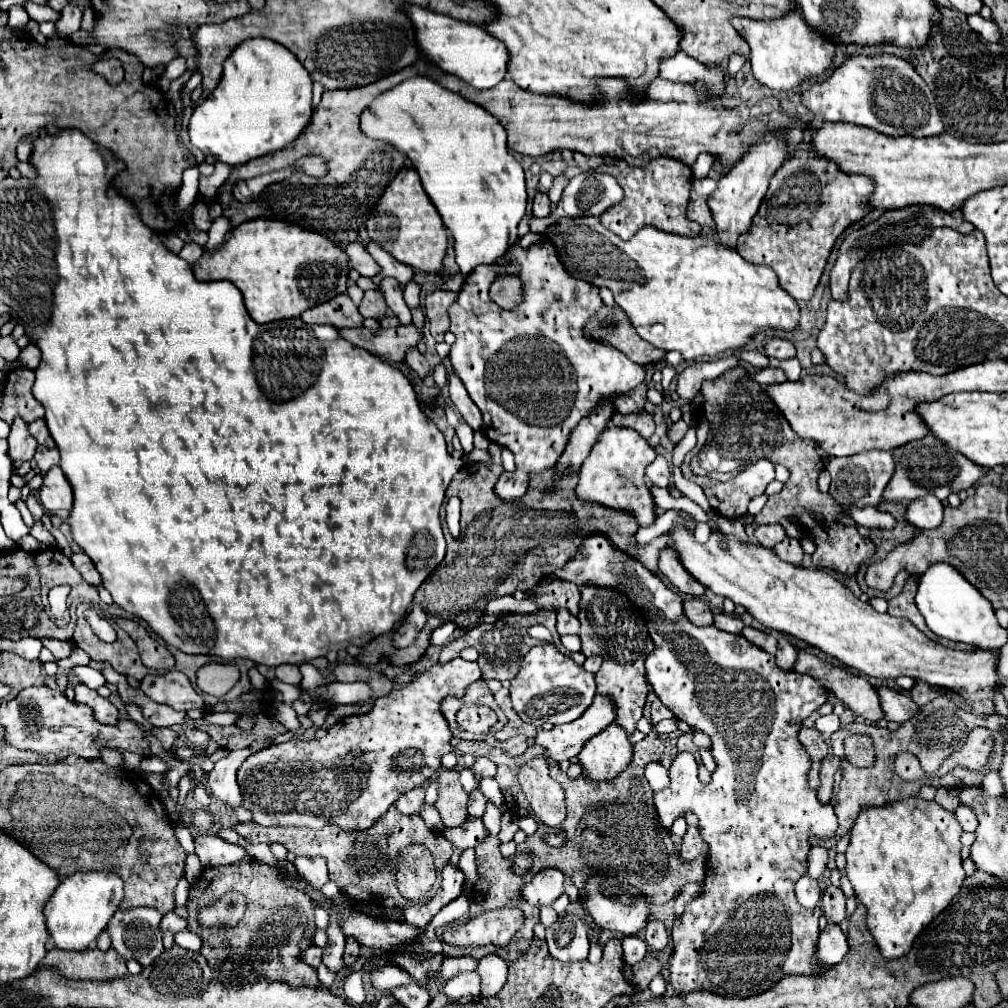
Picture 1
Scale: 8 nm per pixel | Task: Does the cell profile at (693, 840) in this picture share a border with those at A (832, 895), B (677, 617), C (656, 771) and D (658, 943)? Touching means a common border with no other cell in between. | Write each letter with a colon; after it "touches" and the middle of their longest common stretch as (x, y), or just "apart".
A: apart
B: touches (700, 832)
C: apart
D: apart

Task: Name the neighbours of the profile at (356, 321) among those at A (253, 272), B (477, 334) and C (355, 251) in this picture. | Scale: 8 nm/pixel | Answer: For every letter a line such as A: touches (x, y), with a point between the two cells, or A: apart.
A: touches (321, 302)
B: apart
C: apart

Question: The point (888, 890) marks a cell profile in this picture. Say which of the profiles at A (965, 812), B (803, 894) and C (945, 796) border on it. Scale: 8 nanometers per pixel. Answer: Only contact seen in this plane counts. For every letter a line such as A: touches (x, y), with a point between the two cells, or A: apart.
A: touches (958, 821)
B: apart
C: touches (942, 807)

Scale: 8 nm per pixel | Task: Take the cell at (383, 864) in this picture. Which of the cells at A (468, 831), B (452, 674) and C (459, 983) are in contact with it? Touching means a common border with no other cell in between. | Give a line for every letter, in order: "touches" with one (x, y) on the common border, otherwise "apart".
A: touches (449, 841)
B: touches (354, 830)
C: apart

